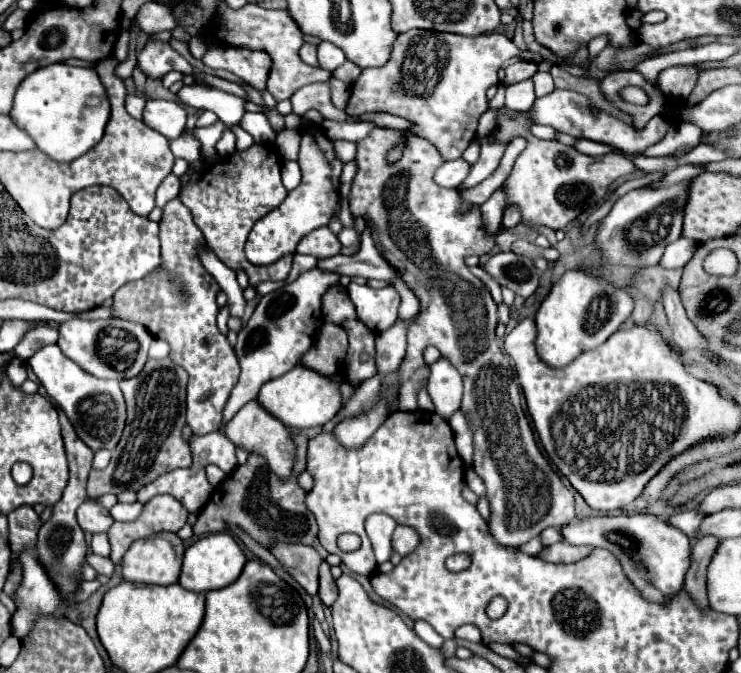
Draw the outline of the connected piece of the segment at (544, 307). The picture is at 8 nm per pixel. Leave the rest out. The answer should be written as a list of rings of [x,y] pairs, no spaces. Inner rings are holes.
[[[568,272],[552,286],[534,316],[538,330],[534,344],[540,360],[550,368],[568,366],[582,352],[604,344],[626,322],[632,306],[634,302],[624,290],[602,284],[582,272]]]

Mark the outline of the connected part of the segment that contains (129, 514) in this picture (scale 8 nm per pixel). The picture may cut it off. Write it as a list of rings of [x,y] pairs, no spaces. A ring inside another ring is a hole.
[[[134,502],[134,504],[116,504],[112,510],[110,510],[110,514],[112,514],[112,518],[114,520],[136,520],[138,518],[138,514],[142,512],[142,504],[140,502]]]

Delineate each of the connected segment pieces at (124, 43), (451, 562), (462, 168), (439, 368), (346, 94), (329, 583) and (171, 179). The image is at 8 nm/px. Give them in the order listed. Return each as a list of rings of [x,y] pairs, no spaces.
[[[122,30],[120,36],[118,36],[118,42],[114,46],[114,58],[116,60],[126,60],[128,58],[128,50],[130,50],[130,34],[128,30]]]
[[[457,553],[451,555],[448,560],[446,560],[446,564],[448,564],[448,570],[454,570],[454,572],[460,572],[460,570],[466,570],[468,566],[471,564],[471,557],[465,553]]]
[[[464,158],[444,162],[444,166],[440,166],[440,170],[436,172],[436,184],[444,188],[456,188],[460,182],[464,182],[468,172],[470,172],[470,164]]]
[[[444,356],[430,366],[428,390],[436,406],[436,414],[444,414],[444,418],[450,418],[452,412],[460,408],[462,378],[458,370]]]
[[[336,82],[334,90],[332,90],[332,102],[336,108],[346,108],[350,100],[350,86],[344,82]]]
[[[322,562],[320,566],[320,598],[324,606],[332,606],[338,598],[338,588],[336,588],[336,580],[330,574],[330,564]]]
[[[168,174],[162,180],[162,184],[158,186],[158,190],[156,190],[156,206],[158,208],[164,208],[172,198],[178,198],[180,188],[182,188],[180,178],[176,174]]]

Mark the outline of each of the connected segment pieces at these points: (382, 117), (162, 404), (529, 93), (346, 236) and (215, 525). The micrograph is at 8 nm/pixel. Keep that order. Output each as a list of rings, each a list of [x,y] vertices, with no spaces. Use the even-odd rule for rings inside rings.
[[[364,114],[358,120],[372,120],[380,128],[408,128],[408,126],[412,126],[406,118],[398,118],[392,114]]]
[[[148,358],[144,370],[136,378],[120,380],[120,388],[128,406],[126,428],[112,452],[110,464],[104,470],[90,470],[90,498],[98,498],[102,494],[120,494],[124,490],[136,492],[140,486],[152,482],[160,474],[174,468],[188,468],[192,464],[190,446],[180,438],[180,430],[186,424],[186,382],[186,370],[174,364],[170,358]]]
[[[522,80],[506,86],[506,106],[510,110],[530,110],[534,100],[536,96],[534,96],[532,80]]]
[[[342,228],[342,232],[338,234],[338,240],[342,242],[342,246],[358,246],[360,238],[352,228]]]
[[[256,454],[248,456],[244,466],[238,466],[212,490],[210,500],[198,512],[194,534],[200,536],[208,532],[224,532],[228,526],[238,526],[266,550],[272,550],[272,546],[280,542],[312,546],[318,534],[318,526],[314,516],[304,506],[306,492],[296,484],[296,476],[300,472],[302,464],[296,466],[296,472],[290,480],[280,480],[268,470],[264,458]]]

